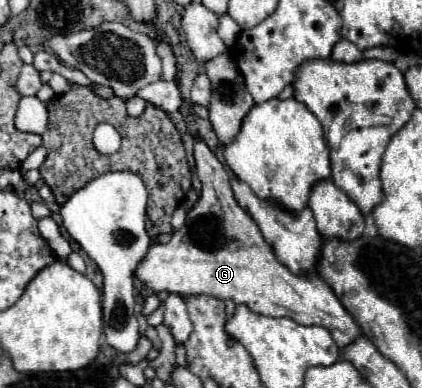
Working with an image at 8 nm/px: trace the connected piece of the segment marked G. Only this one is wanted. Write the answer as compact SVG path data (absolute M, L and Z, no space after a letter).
M200 136L194 140L194 158L196 174L202 182L198 202L188 210L186 224L172 234L168 244L152 244L148 248L134 276L154 294L178 294L182 298L204 294L246 304L258 314L286 316L304 326L326 326L344 352L348 344L362 336L362 330L338 302L330 286L316 272L292 274L274 258L256 222L236 204L230 188L230 170Z

